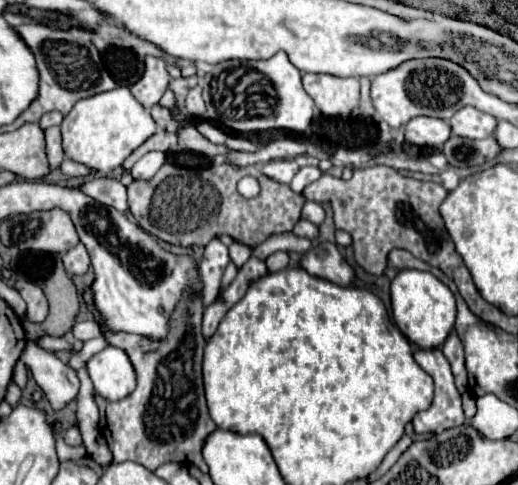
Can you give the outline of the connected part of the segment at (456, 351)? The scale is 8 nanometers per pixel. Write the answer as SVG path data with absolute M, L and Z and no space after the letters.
M452 331L450 337L446 339L446 343L442 345L442 353L446 355L446 359L452 365L452 373L454 373L458 391L464 393L466 383L468 383L468 373L466 373L466 367L464 367L464 347L462 347L462 341L458 339L456 331Z

